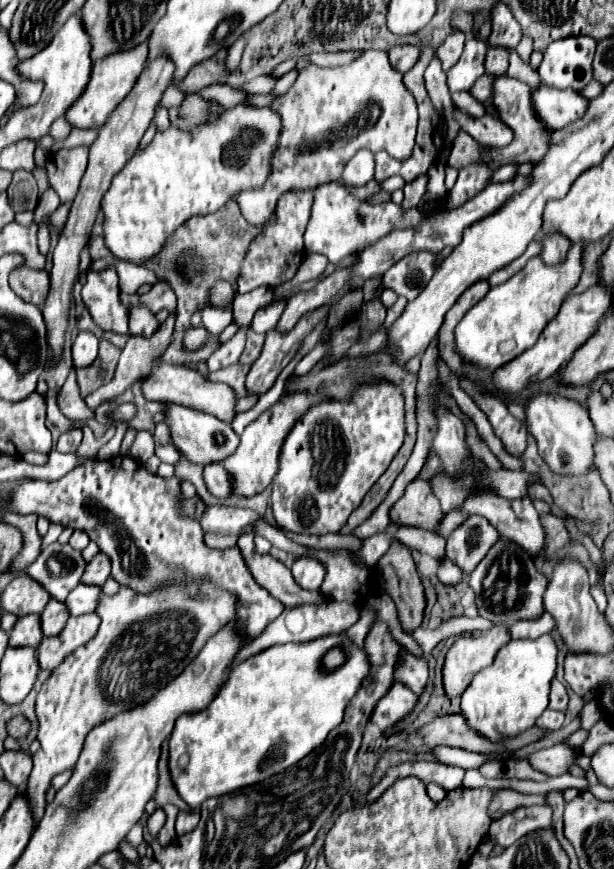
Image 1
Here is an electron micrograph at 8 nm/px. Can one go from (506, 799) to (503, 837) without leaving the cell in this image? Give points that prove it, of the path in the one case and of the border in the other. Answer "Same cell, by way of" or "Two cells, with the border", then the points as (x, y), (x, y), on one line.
Two cells, with the border (493, 821), (522, 806), (541, 806), (547, 803)

